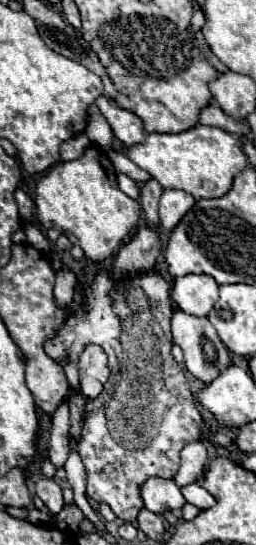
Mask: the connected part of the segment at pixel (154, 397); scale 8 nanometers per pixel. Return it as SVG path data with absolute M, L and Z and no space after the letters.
M101 271L95 279L83 289L85 305L79 305L69 319L63 323L61 331L45 343L45 353L53 359L69 357L65 375L71 387L79 389L77 359L87 345L101 345L109 357L111 377L99 397L85 401L85 417L79 441L79 455L87 469L87 499L93 503L109 503L113 513L127 523L137 521L137 513L145 507L141 499L141 485L149 477L173 479L179 469L179 451L193 441L199 441L201 415L195 405L195 399L189 391L185 371L175 363L171 355L173 341L167 335L167 321L171 315L171 297L167 281L155 273L135 273L123 279L113 279L109 271Z

